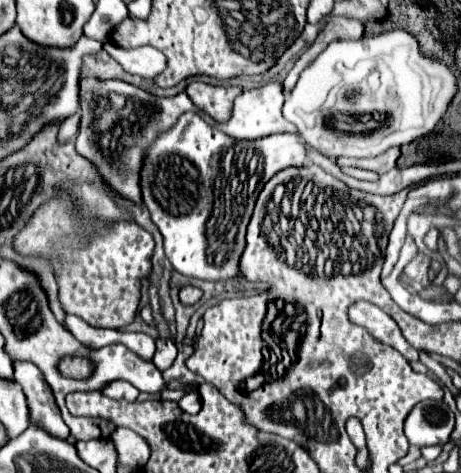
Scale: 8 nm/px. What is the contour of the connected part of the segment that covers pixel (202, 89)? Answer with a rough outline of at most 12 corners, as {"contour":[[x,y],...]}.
{"contour":[[200,81],[185,91],[197,109],[217,123],[231,117],[241,87]]}

